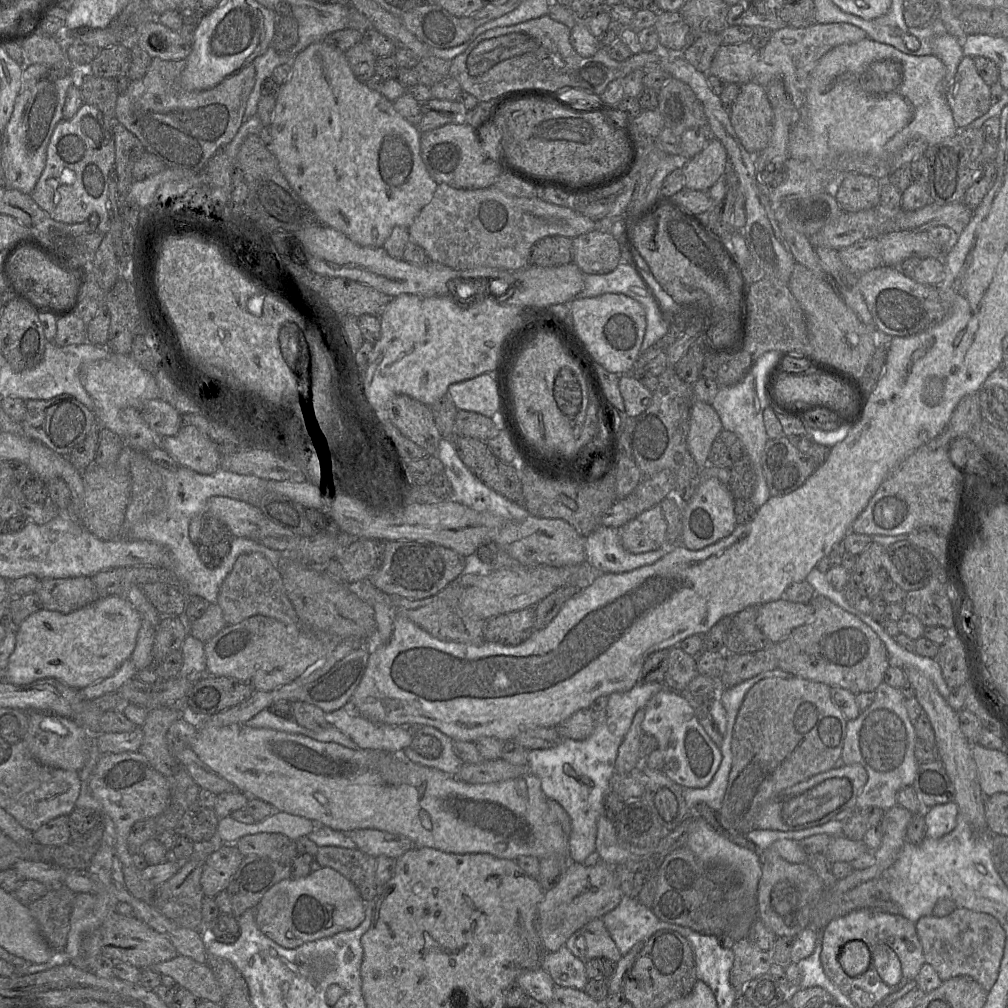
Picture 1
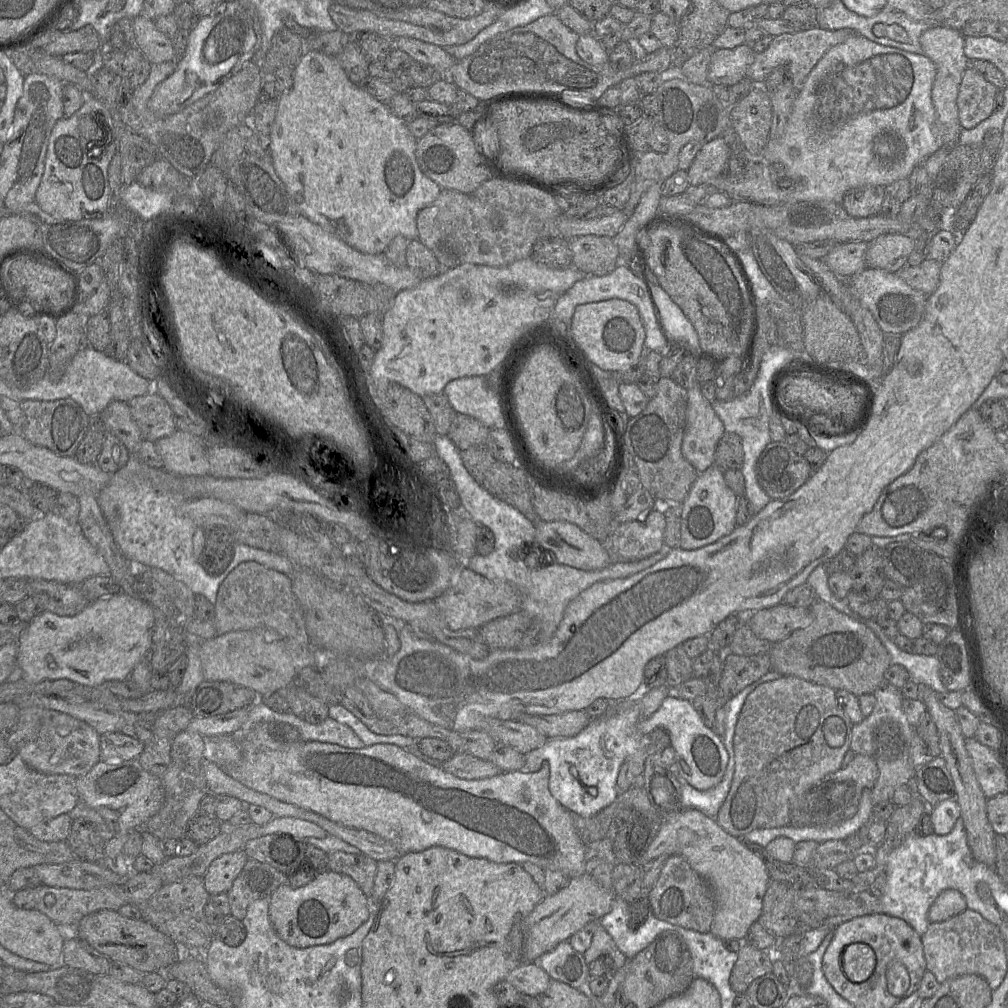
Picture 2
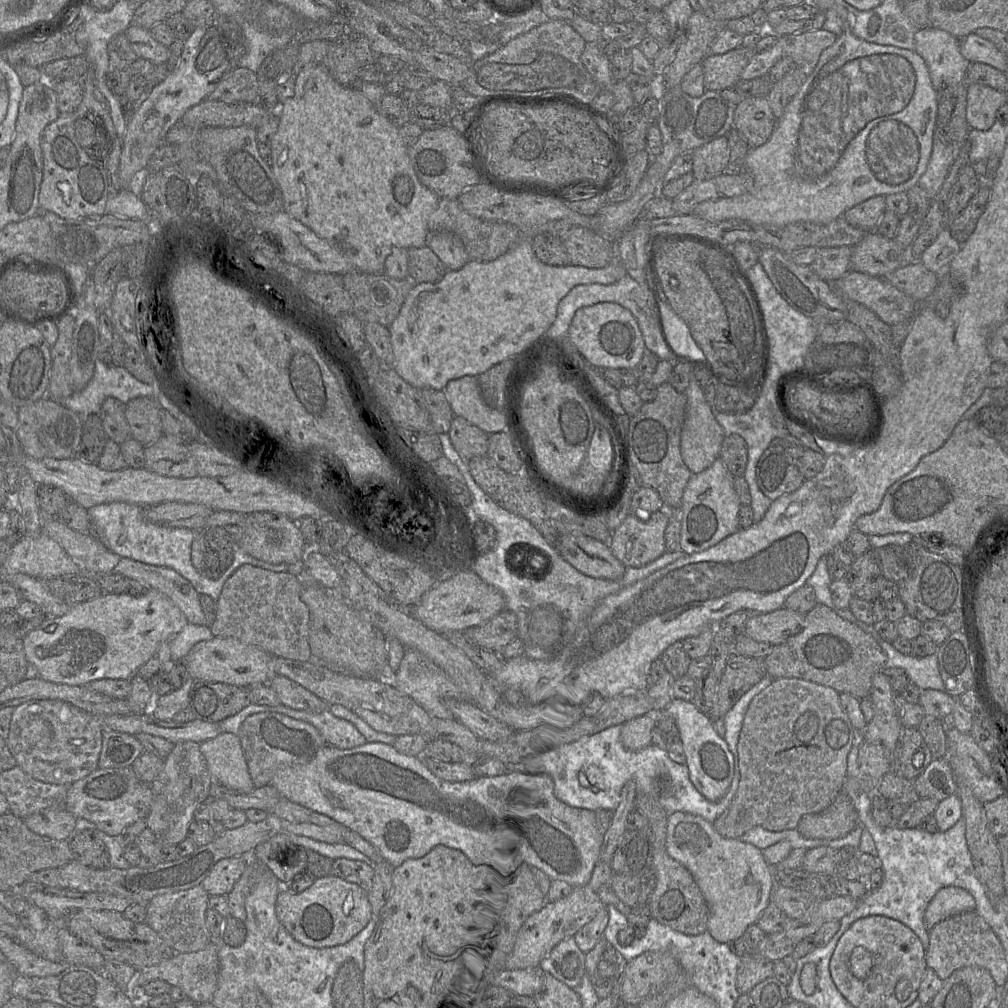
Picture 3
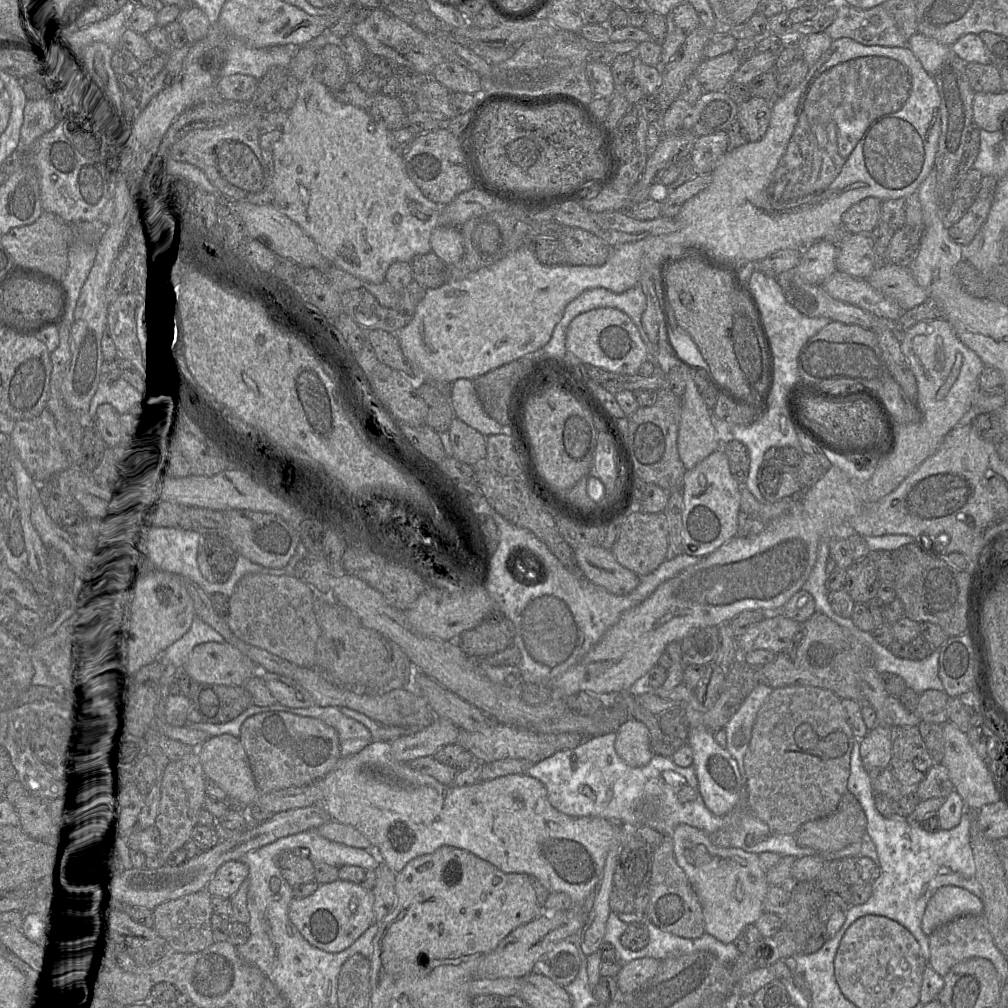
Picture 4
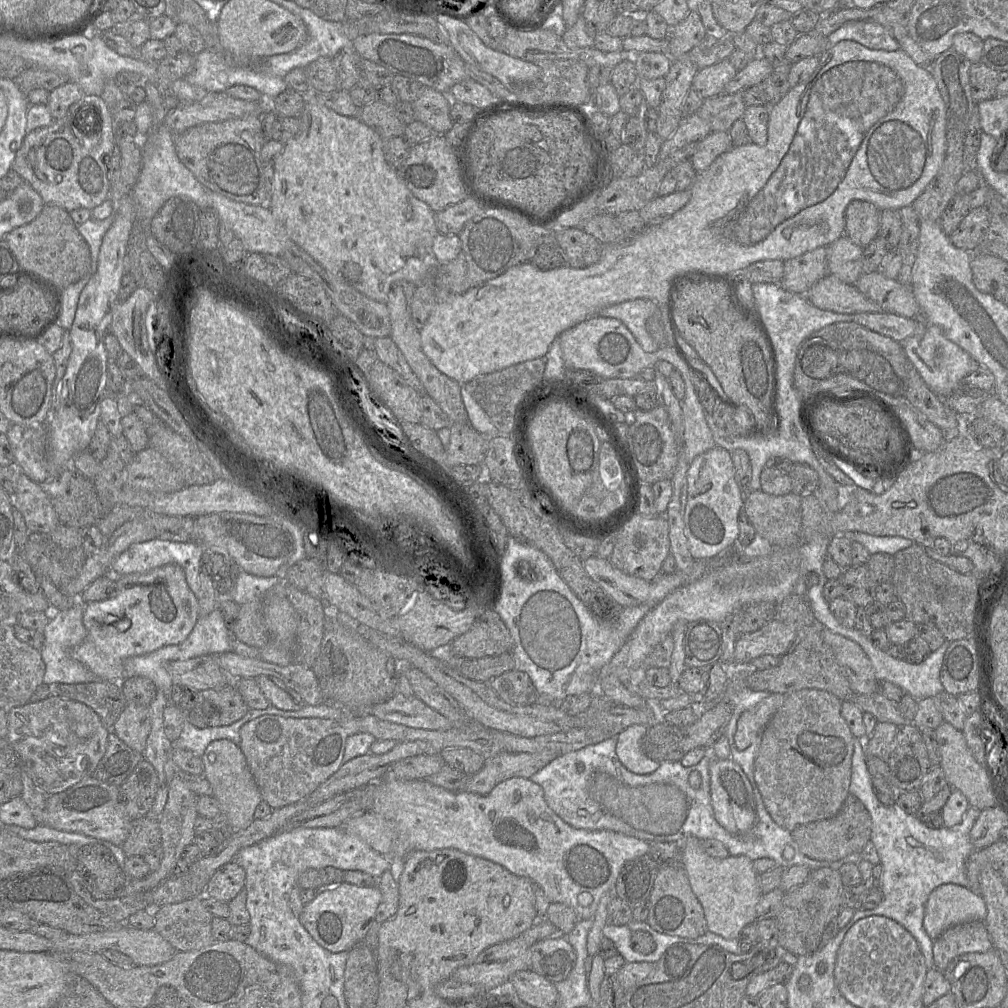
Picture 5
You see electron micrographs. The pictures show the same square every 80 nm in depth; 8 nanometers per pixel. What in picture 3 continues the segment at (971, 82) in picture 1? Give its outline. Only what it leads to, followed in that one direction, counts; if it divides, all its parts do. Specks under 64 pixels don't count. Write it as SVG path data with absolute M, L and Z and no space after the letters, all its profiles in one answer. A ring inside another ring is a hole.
M967 83L968 126L982 131L989 130L996 121L997 111L1006 101L1006 92L982 84Z

